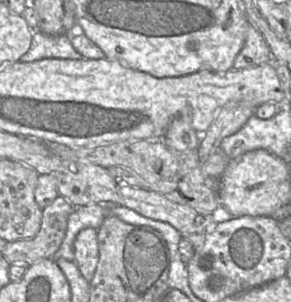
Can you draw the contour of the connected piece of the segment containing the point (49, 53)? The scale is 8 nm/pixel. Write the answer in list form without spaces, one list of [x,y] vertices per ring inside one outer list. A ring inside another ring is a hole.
[[[34,31],[29,50],[20,58],[21,62],[33,62],[44,58],[82,59],[82,55],[71,44],[70,36],[46,35]]]

